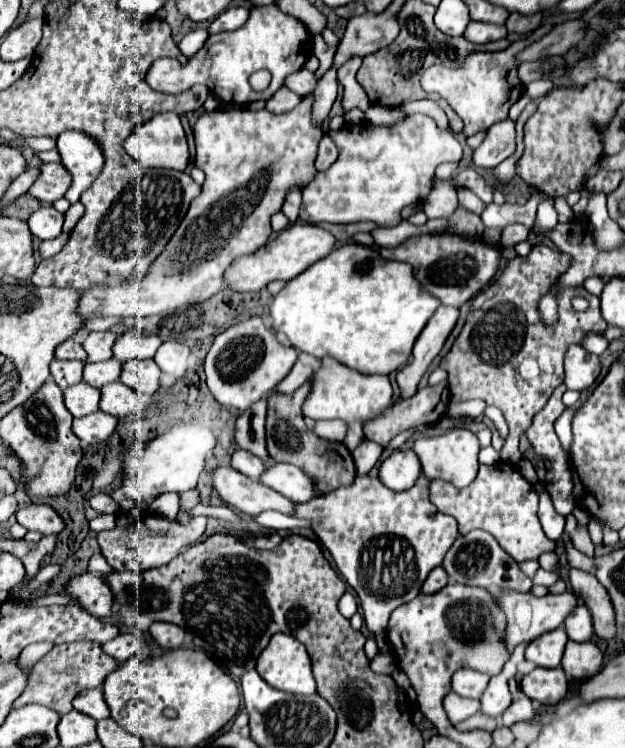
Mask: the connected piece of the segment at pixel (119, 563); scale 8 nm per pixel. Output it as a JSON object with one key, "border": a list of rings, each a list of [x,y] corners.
{"border":[[[147,514],[145,518],[137,518],[135,522],[131,522],[131,524],[127,522],[127,526],[125,526],[123,520],[119,522],[119,516],[117,516],[117,526],[111,530],[99,532],[97,542],[101,546],[101,554],[105,556],[105,560],[109,562],[109,566],[113,570],[117,570],[117,572],[129,570],[129,572],[141,574],[145,570],[163,566],[165,562],[173,560],[185,546],[195,544],[201,538],[201,534],[205,532],[205,524],[207,524],[207,518],[195,518],[195,520],[191,520],[191,524],[183,526],[179,522],[165,520],[157,514]]]}

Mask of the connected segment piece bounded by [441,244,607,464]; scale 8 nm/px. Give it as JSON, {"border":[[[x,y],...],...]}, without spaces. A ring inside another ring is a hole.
{"border":[[[535,244],[531,254],[521,258],[513,258],[503,276],[489,288],[489,292],[481,292],[473,298],[473,306],[471,306],[471,312],[469,312],[469,318],[467,318],[467,324],[463,326],[459,338],[455,340],[451,352],[443,358],[441,362],[441,368],[449,372],[449,386],[451,391],[450,398],[455,402],[459,400],[479,399],[483,402],[487,402],[489,406],[497,406],[503,416],[505,416],[505,422],[509,426],[509,436],[500,451],[500,457],[503,461],[511,462],[515,464],[519,458],[521,458],[521,452],[519,452],[519,438],[521,434],[525,434],[525,430],[531,426],[533,422],[533,416],[545,406],[545,402],[549,400],[549,396],[553,394],[553,390],[563,382],[563,356],[565,356],[565,350],[567,346],[573,342],[573,344],[579,344],[581,338],[585,336],[585,332],[589,330],[595,330],[595,332],[603,332],[607,328],[607,322],[603,320],[601,312],[599,312],[599,298],[589,294],[583,286],[575,286],[575,288],[563,288],[561,290],[561,300],[557,302],[559,306],[559,318],[557,318],[557,324],[551,324],[547,326],[541,316],[539,316],[539,300],[557,284],[557,280],[569,270],[571,266],[571,256],[569,254],[563,254],[559,250],[553,250],[545,244]],[[573,296],[585,296],[591,306],[587,312],[575,312],[571,308],[571,298]],[[531,360],[531,378],[521,378],[521,364]]]}

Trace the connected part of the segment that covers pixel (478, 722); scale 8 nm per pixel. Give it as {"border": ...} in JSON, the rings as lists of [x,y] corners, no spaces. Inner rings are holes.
{"border":[[[477,712],[475,716],[455,724],[459,730],[473,730],[473,728],[481,728],[481,730],[489,730],[493,732],[497,728],[497,718],[491,718],[491,716],[485,716],[483,712]]]}

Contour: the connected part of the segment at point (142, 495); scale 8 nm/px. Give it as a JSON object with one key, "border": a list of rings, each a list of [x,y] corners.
{"border":[[[189,422],[189,424],[173,426],[169,432],[149,440],[141,450],[137,450],[137,446],[131,446],[121,458],[123,496],[141,504],[141,502],[151,502],[165,492],[193,490],[199,474],[205,468],[205,458],[215,448],[215,442],[217,436],[213,434],[211,428],[197,422]]]}

